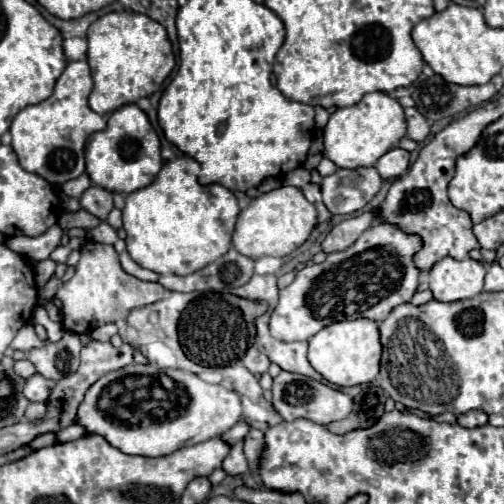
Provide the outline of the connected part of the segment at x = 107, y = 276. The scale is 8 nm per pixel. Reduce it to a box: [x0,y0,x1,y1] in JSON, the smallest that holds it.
[56,241,166,333]

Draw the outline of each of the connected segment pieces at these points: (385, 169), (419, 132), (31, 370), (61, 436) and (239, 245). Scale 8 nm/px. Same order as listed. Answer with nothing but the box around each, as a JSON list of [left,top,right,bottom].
[[376,147,410,179],[406,107,430,141],[14,359,36,379],[56,425,84,443],[232,187,316,259]]

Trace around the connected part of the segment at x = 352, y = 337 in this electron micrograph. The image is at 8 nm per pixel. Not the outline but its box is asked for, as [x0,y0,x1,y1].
[308,319,382,387]

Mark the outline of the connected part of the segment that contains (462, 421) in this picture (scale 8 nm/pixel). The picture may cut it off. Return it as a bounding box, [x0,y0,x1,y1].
[456,411,488,429]

